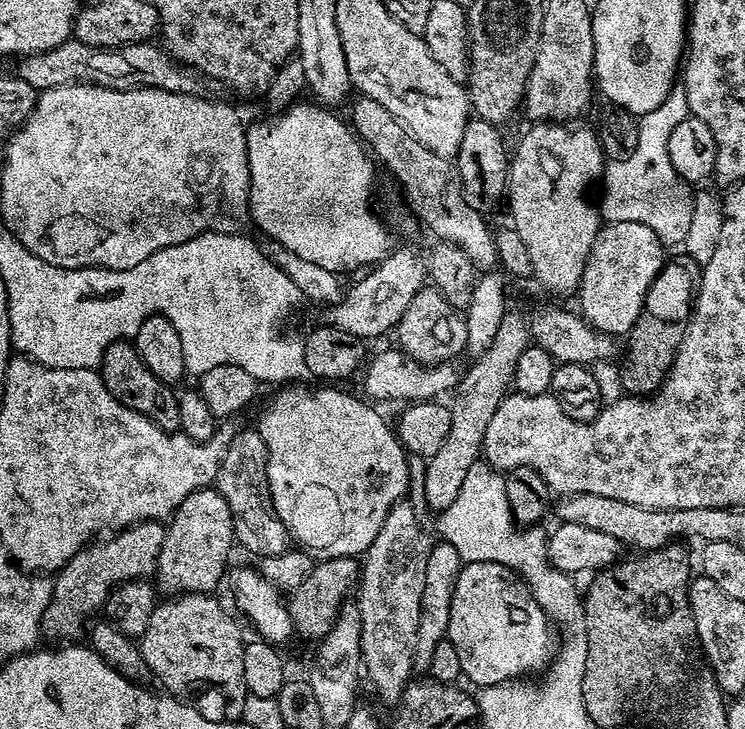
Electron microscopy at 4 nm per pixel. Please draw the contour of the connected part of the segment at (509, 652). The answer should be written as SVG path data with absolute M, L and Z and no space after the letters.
M480 562L480 563L465 563L461 567L458 574L458 586L454 586L454 602L450 602L450 626L448 627L447 639L454 646L454 650L458 650L458 662L462 662L462 676L466 681L476 684L475 686L487 686L489 684L507 684L515 681L517 678L524 678L527 672L536 672L545 667L549 663L550 657L554 652L554 644L552 648L552 628L553 625L538 606L538 602L522 587L521 581L518 579L515 572L511 568L495 564L494 562Z

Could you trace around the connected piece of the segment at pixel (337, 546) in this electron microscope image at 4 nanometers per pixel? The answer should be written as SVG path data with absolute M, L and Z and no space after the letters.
M308 386L281 387L277 391L280 393L265 406L264 413L260 416L258 431L262 442L266 442L266 450L268 451L266 478L268 479L270 498L274 502L274 510L278 514L282 526L286 526L289 537L317 561L329 560L330 558L342 558L343 556L351 556L353 558L363 557L364 551L374 542L374 538L378 538L378 532L382 530L382 524L386 522L386 516L390 514L390 510L399 500L403 500L409 495L409 457L406 455L403 446L400 445L400 440L396 436L393 425L391 423L386 424L383 418L372 409L375 407L367 399L361 398L359 395L357 395L358 397L351 396L348 392L339 392L336 389L339 387L336 386L316 386L320 388L314 389L313 392L304 387Z

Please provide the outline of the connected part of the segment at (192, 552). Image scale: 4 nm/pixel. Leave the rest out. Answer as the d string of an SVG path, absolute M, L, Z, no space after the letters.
M214 488L195 491L172 514L165 529L154 573L157 589L166 596L213 593L223 576L225 579L234 545L233 514L226 500Z

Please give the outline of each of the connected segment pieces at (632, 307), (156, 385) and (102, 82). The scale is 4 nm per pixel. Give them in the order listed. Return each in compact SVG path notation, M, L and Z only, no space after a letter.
M608 222L594 238L586 270L580 279L579 315L591 328L613 338L627 337L643 310L644 299L666 263L665 245L642 222Z
M128 340L114 341L100 360L98 371L106 390L110 390L110 394L114 394L114 398L122 402L122 406L130 406L130 410L138 410L138 414L150 418L150 422L154 422L154 426L162 430L180 431L178 414L180 397L177 389L171 384L163 384L158 378L154 378L154 374L150 374L146 362L142 362L138 354L135 343Z
M69 38L62 46L54 46L54 50L46 50L42 54L23 57L19 61L18 76L37 90L57 88L67 84L97 84L103 88L114 90L130 90L131 88L157 88L170 90L187 96L204 96L209 81L193 68L180 64L173 56L169 56L163 47L155 43L127 44L118 50L92 48L81 40Z

